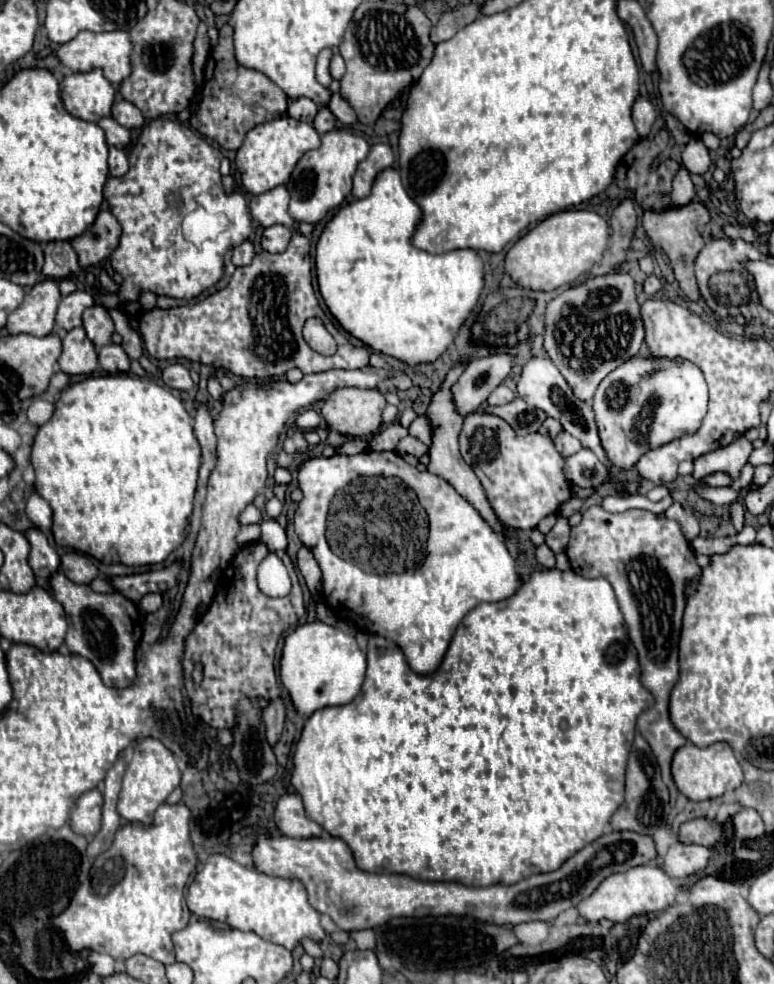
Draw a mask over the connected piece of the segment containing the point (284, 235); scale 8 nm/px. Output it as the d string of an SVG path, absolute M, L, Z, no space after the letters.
M275 224L275 226L265 228L261 244L263 244L263 250L275 254L275 252L283 252L287 248L289 240L291 240L291 230L281 224Z

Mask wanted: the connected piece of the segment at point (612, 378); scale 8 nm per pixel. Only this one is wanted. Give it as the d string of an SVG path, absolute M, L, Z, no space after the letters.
M633 358L601 380L593 410L609 460L615 468L629 468L647 450L699 428L707 412L707 384L701 370L687 360Z

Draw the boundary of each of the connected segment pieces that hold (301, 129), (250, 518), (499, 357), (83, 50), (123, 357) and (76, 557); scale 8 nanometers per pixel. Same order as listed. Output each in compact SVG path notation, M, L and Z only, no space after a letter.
M281 116L275 118L271 122L259 124L255 126L243 140L243 146L237 150L237 158L235 158L235 166L241 172L241 180L243 186L251 192L251 194L263 194L275 186L283 186L295 164L299 162L299 158L313 150L319 148L319 134L315 132L315 128L307 122L289 118L289 116Z
M249 504L243 512L241 512L241 516L239 516L239 524L261 524L261 512L257 510L257 506L255 504Z
M509 352L489 354L473 360L453 386L457 410L463 416L477 412L485 404L491 390L495 390L511 374L513 362L515 356Z
M115 30L115 32L79 32L71 42L61 44L57 50L59 60L71 68L71 72L89 72L93 68L101 68L105 78L111 84L123 82L131 74L131 38L129 32Z
M105 344L99 350L99 366L109 372L109 374L119 374L119 372L129 372L129 356L119 344Z
M69 552L61 558L61 570L75 584L91 584L91 580L95 580L99 574L95 562L89 556L77 552Z

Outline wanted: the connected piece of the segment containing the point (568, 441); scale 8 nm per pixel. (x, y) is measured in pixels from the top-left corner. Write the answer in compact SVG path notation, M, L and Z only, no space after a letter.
M559 432L559 434L557 434L555 446L557 446L557 450L559 450L563 456L571 456L571 454L575 454L575 452L581 450L581 442L579 442L577 438L573 438L571 434L567 434L567 432Z

